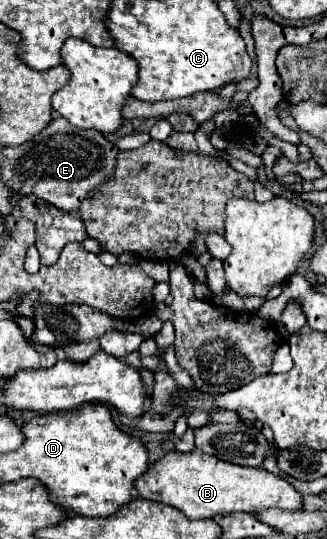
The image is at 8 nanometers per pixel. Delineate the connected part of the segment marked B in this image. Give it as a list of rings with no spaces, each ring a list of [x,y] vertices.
[[[169,452],[159,462],[151,464],[147,474],[135,482],[141,498],[165,502],[179,508],[189,518],[213,518],[231,512],[261,512],[269,508],[303,510],[303,494],[297,492],[285,478],[267,472],[265,468],[245,468],[223,462],[215,456],[193,452]]]

